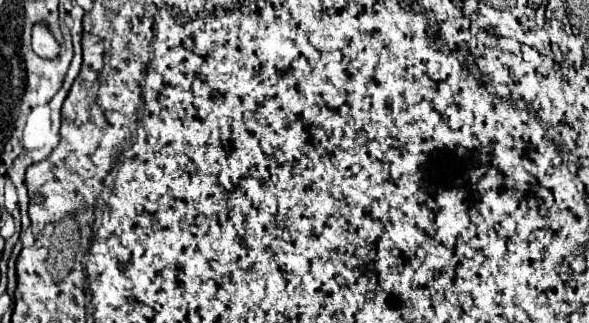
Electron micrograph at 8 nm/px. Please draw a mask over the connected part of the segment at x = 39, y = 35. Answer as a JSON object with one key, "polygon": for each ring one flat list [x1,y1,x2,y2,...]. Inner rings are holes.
{"polygon":[[37,23,37,25,33,27,31,47,33,47,33,51,35,51,39,57,43,57,43,59,55,59,55,57,59,57,59,51,61,51,61,47,59,47,59,43,55,41,53,33,47,29,47,25,41,25,41,23]]}

